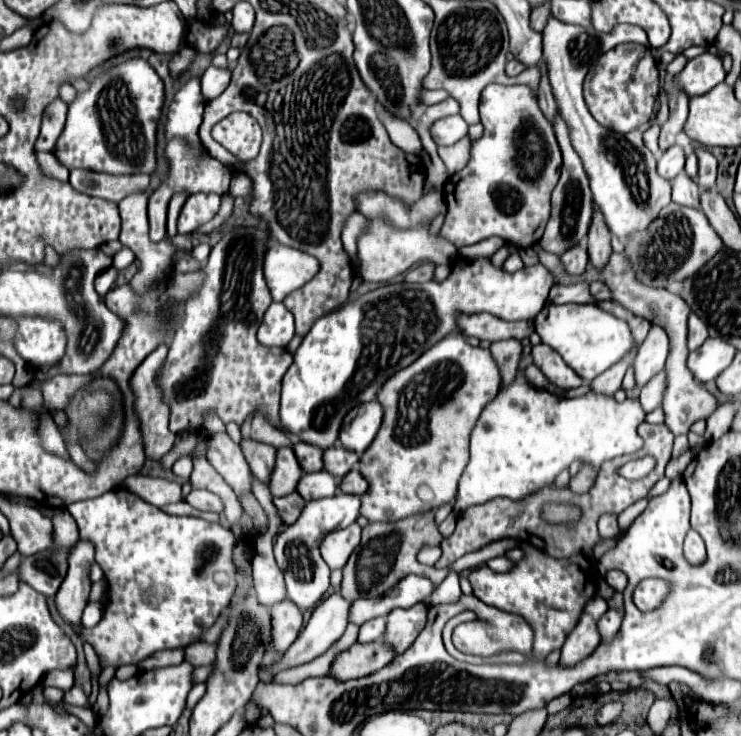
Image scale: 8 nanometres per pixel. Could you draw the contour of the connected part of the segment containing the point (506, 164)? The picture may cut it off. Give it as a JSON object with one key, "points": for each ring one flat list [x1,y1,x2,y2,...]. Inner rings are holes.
{"points":[[488,85,480,99,480,119,484,125,482,139,472,143,468,165,460,173,452,175,460,179,452,183,452,187,446,185,444,193,448,201,448,215,440,229,440,237,446,237,446,241,456,245,456,249,474,245,492,235,504,237,508,243,518,247,530,247,538,243,544,233,546,221,550,217,550,193,560,177,562,153,554,129,542,115,532,89,526,85]]}

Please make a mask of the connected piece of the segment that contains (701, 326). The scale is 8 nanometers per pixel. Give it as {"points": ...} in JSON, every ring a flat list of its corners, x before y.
{"points":[[690,313,690,317,688,317,688,349,696,351,698,345,702,345,706,339,708,339,706,323,698,315]]}

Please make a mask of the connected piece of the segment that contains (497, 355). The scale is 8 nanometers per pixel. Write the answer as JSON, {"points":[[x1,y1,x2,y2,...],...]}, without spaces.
{"points":[[516,339,496,341,496,343,490,345,490,353,492,353,498,369,502,371,502,385,500,385,500,389,504,389,506,385,510,385,510,381,514,381,514,377,518,373,522,345]]}

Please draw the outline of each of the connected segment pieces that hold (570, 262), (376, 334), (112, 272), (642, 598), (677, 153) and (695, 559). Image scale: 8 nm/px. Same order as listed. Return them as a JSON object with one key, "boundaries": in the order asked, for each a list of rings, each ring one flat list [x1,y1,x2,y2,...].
{"boundaries":[[[574,245,574,249,568,249,566,253,562,253,562,263,564,263,564,267,568,269,568,273,578,275,578,273,582,273,582,271,586,269,586,265,588,265,588,253,586,253,584,247]],[[458,256,452,265,450,275,446,281,436,283,390,283,382,285,376,291,366,293,358,301,348,301,340,309,320,317,308,335,304,337,302,345,294,353,294,363,286,371,282,379,282,395,280,395,280,419,286,433,294,435,296,439,316,445,320,449,328,449,336,443,338,431,342,425,344,415,364,403,374,401,380,385,394,375,398,369,404,369,414,359,418,359,426,349,448,337,450,333,460,331,456,317,458,315,474,315,474,313,492,313,504,321,522,321,532,319,538,315,548,299,548,291,554,285,550,271,536,263,532,267,524,267,516,273,506,273,492,265,488,257,480,259,464,259]],[[114,267,106,269,104,273,100,273,100,275,96,277,96,293,104,297,104,295,110,291,110,287,112,287,112,283,114,283,116,275,118,275,118,271,116,271]],[[644,579,636,589,638,589,638,601,634,601,636,607,640,611,648,611,648,609,656,609,662,603,668,585,660,579]],[[674,145,674,147,666,149,664,155,658,159,658,173,664,179,674,179,678,173,684,171,684,161,686,161,684,149]],[[692,529,688,531,684,540,683,553,690,565,702,565,704,559,706,559,704,541,702,541,700,535]]]}

